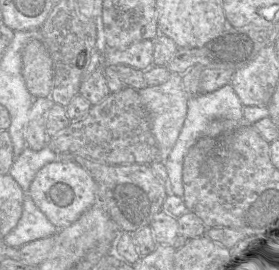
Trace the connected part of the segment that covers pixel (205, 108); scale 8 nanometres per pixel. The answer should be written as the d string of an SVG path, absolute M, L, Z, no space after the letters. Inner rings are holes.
M231 84L224 85L211 93L201 93L189 98L187 116L181 133L170 152L165 166L171 183L171 191L174 195L183 198L183 164L189 149L204 136L204 130L210 122L216 119L227 119L234 122L244 122L243 104L235 93Z

